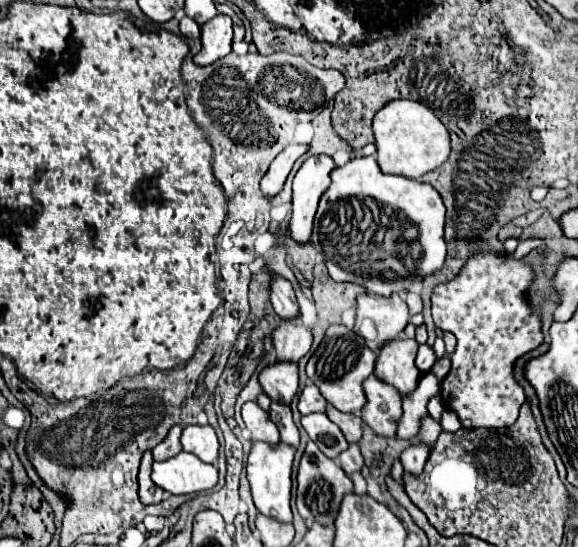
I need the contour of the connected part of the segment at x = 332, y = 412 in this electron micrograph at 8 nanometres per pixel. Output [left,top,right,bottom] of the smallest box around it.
[326,404,362,442]

